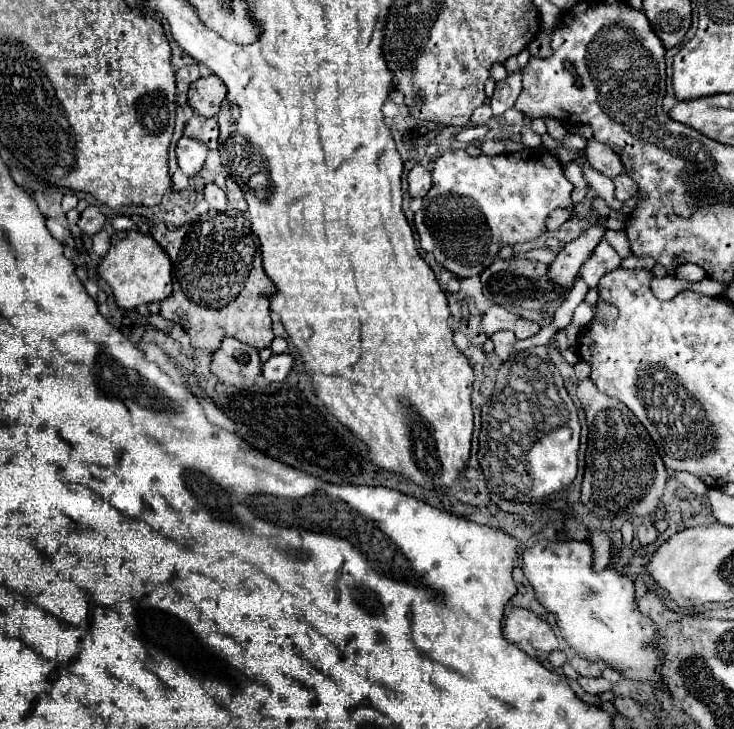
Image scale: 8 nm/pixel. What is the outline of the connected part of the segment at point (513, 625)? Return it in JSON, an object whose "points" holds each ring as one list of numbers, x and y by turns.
{"points":[[515,609,505,617,505,639,511,643,529,641,531,647,551,653,559,649,559,639,553,629,527,609]]}

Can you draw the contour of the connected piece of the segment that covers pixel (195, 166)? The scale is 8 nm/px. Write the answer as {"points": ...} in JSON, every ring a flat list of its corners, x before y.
{"points":[[181,137,177,143,177,161,181,171,187,177,193,177,201,171,203,163,207,159,207,147,203,143,197,143,197,139]]}

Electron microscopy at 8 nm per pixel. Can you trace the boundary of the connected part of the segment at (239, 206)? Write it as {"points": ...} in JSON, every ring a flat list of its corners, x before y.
{"points":[[228,178,226,181,226,193,228,198,228,207,231,209,237,209,239,211,246,211,248,208,247,201,244,198,244,194,241,188]]}

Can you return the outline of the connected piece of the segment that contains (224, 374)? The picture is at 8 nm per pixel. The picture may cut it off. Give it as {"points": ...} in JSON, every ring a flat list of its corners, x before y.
{"points":[[227,337,213,355,211,373,217,375,225,385,253,387,255,377,261,377,259,353,255,347]]}

